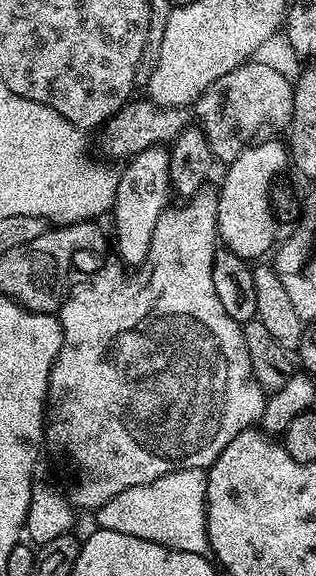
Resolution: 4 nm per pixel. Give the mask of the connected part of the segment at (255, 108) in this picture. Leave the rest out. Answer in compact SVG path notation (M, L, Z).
M252 59L246 65L229 71L229 75L221 75L221 79L212 83L194 102L193 109L199 112L200 119L204 121L206 144L211 146L214 156L219 156L223 163L232 160L231 145L240 144L239 129L243 133L255 133L262 125L279 125L287 116L292 116L295 107L292 78L274 69L269 62L259 60Z

